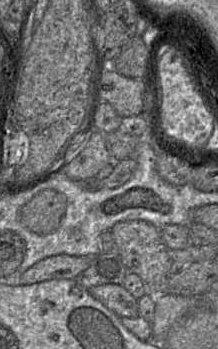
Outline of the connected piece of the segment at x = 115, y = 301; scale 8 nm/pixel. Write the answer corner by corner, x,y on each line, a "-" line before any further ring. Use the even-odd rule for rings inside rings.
106,284
88,289
90,295
120,318
139,316
138,300
121,285

